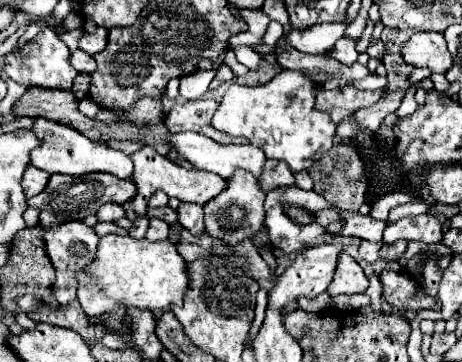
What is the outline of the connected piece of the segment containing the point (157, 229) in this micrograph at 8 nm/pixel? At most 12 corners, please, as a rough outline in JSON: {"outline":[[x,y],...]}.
{"outline":[[152,217],[146,237],[168,237],[168,223]]}

